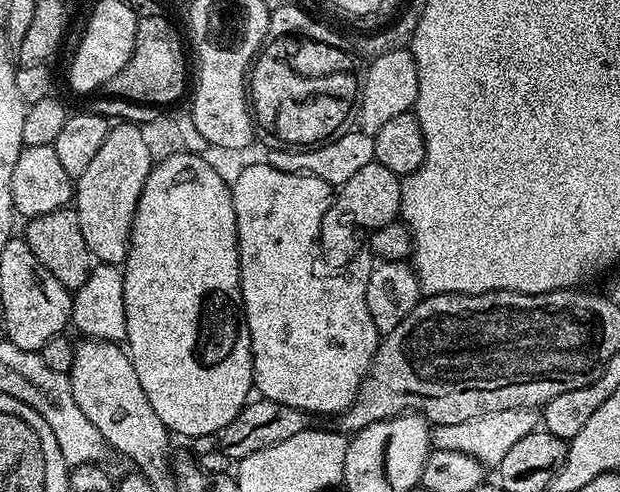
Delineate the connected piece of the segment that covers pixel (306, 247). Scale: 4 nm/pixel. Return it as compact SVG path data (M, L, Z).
M260 162L260 164L247 164L239 173L235 176L235 181L232 179L229 184L231 190L231 197L233 198L233 210L235 211L235 217L237 218L237 238L239 239L239 285L243 291L243 313L247 319L247 329L249 330L249 338L251 339L251 365L253 366L253 374L255 379L253 381L254 387L257 389L258 395L265 400L272 400L273 402L281 402L285 406L293 406L299 408L301 411L308 414L314 414L316 412L319 416L332 416L332 418L338 417L340 414L348 408L355 401L355 396L359 393L359 387L361 382L366 378L369 366L373 362L373 358L377 354L379 349L380 334L377 330L377 326L373 326L373 318L369 318L369 306L365 306L365 286L369 286L369 274L373 267L373 260L366 251L359 250L355 254L353 261L353 267L346 274L331 274L328 280L322 280L321 277L315 276L315 260L317 264L317 253L319 251L319 230L321 228L321 218L325 218L325 210L329 210L333 199L333 186L329 182L325 182L321 178L316 176L310 176L304 172L286 172L285 170L277 170L272 164L266 162Z

